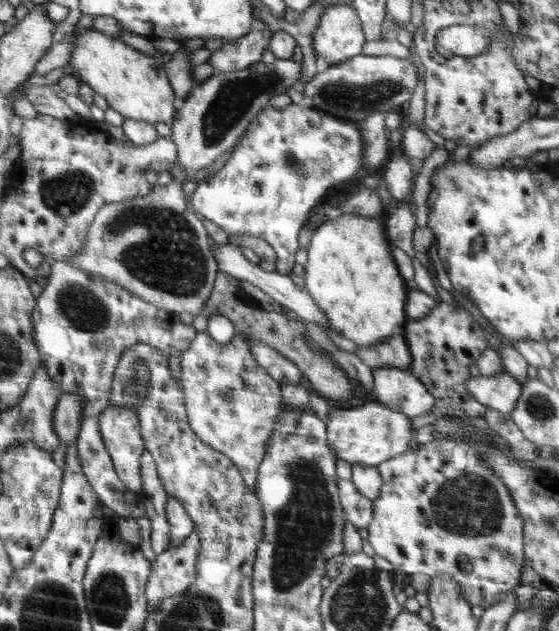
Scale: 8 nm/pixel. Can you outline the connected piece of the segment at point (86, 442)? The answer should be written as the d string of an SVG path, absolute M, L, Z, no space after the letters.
M55 261L47 267L46 273L46 286L39 296L39 308L35 308L34 340L39 340L39 356L43 356L44 369L61 395L78 392L80 396L82 419L75 446L79 450L79 461L82 462L82 470L91 484L91 489L95 490L99 501L114 510L117 516L136 520L145 516L145 505L139 498L139 493L129 491L115 473L110 454L107 453L105 441L102 439L100 416L111 405L110 388L114 370L116 365L120 364L119 359L126 357L127 348L131 346L145 344L158 348L162 355L169 359L173 352L185 352L197 332L191 324L184 324L176 319L171 311L148 303L119 285L101 276L90 275L65 261Z

